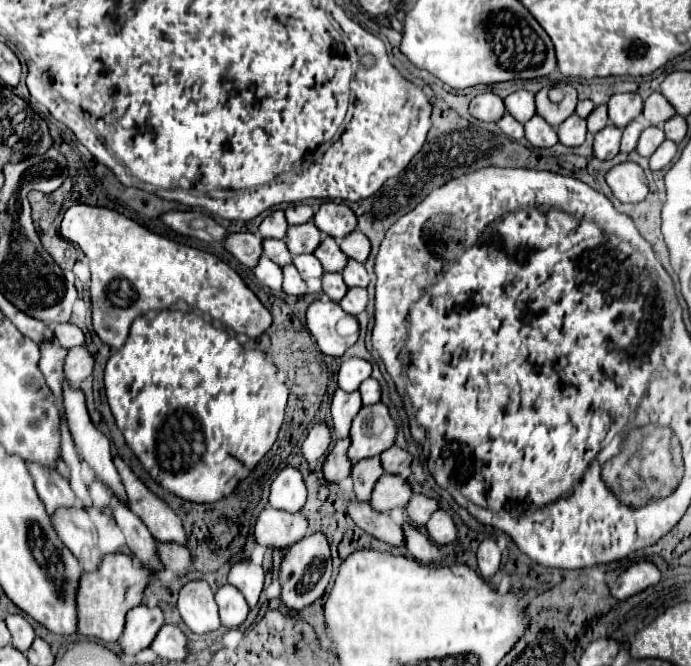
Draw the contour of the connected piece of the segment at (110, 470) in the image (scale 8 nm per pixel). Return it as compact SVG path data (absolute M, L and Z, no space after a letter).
M67 384L63 386L63 408L69 430L73 434L75 446L81 458L95 470L99 480L103 480L121 500L125 500L123 484L119 482L119 474L113 466L111 446L105 434L101 434L93 424L85 408L85 396L81 390L71 390Z

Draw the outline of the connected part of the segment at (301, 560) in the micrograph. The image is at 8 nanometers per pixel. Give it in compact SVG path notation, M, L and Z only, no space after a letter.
M307 534L303 540L295 542L287 548L281 568L279 568L279 582L281 582L281 602L295 612L301 612L305 606L313 604L327 588L331 578L331 552L327 538L317 534Z

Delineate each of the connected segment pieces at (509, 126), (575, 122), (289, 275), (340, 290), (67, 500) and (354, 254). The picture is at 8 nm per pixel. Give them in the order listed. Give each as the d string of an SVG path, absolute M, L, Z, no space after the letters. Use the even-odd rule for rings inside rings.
M505 114L505 116L497 122L497 126L503 130L503 134L507 134L507 136L513 138L513 140L521 140L521 138L523 138L523 124L519 124L511 114Z
M571 114L557 130L559 142L563 146L581 146L585 142L585 134L587 134L587 124L577 114Z
M285 264L283 266L283 292L299 296L307 292L307 286L303 282L303 278L299 276L299 272L295 270L293 264Z
M327 272L327 274L323 274L321 280L323 280L323 292L335 302L339 302L343 298L343 294L347 292L347 284L343 282L339 272L333 272L333 274Z
M27 462L27 468L33 476L35 490L47 508L47 514L51 514L59 506L75 504L75 494L69 486L69 480L63 478L55 468L49 470L47 466L39 466L35 462Z
M353 230L345 238L341 238L339 246L349 258L355 258L359 262L365 262L367 256L369 256L369 250L371 250L371 244L369 244L367 236L363 232L359 232L359 230Z

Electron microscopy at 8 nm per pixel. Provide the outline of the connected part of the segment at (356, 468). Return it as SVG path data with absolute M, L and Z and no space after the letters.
M379 456L365 458L365 460L359 460L357 464L353 464L353 468L351 468L353 492L355 492L355 498L359 502L369 500L371 490L373 490L375 482L379 480L381 474L383 474L383 468L381 468L381 462L379 462Z

